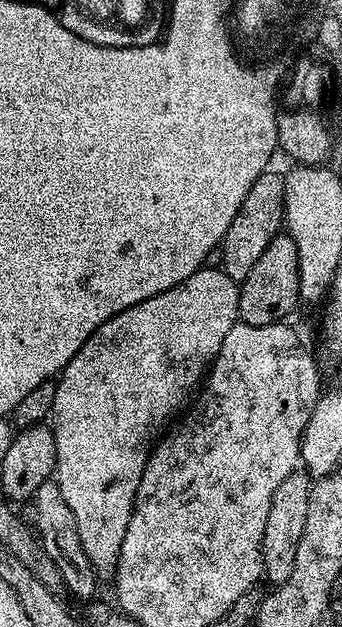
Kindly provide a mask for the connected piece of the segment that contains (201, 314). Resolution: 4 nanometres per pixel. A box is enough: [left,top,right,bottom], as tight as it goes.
[50,267,239,578]

